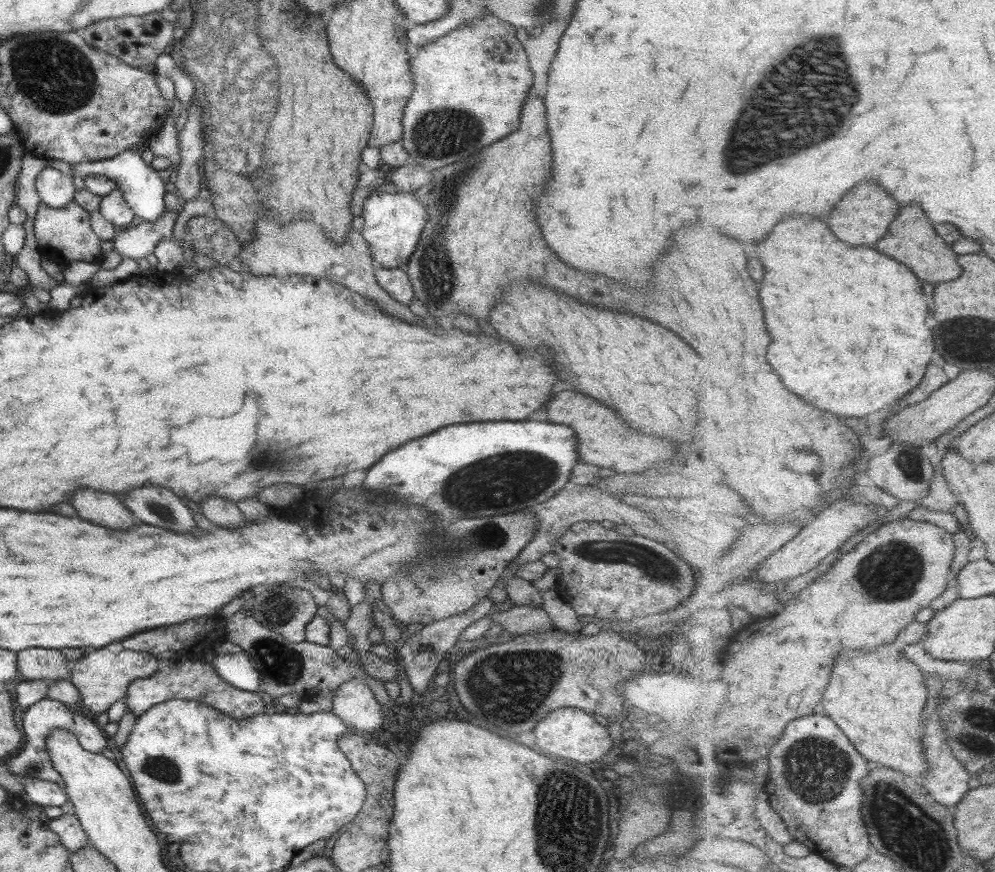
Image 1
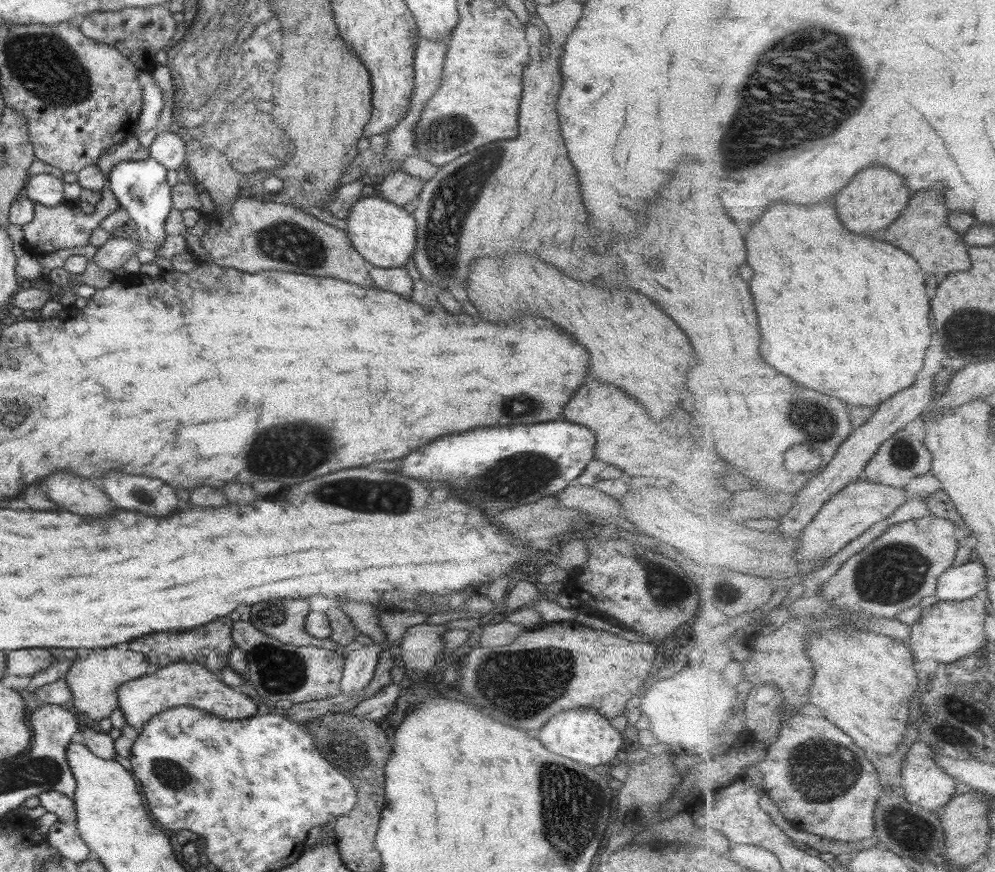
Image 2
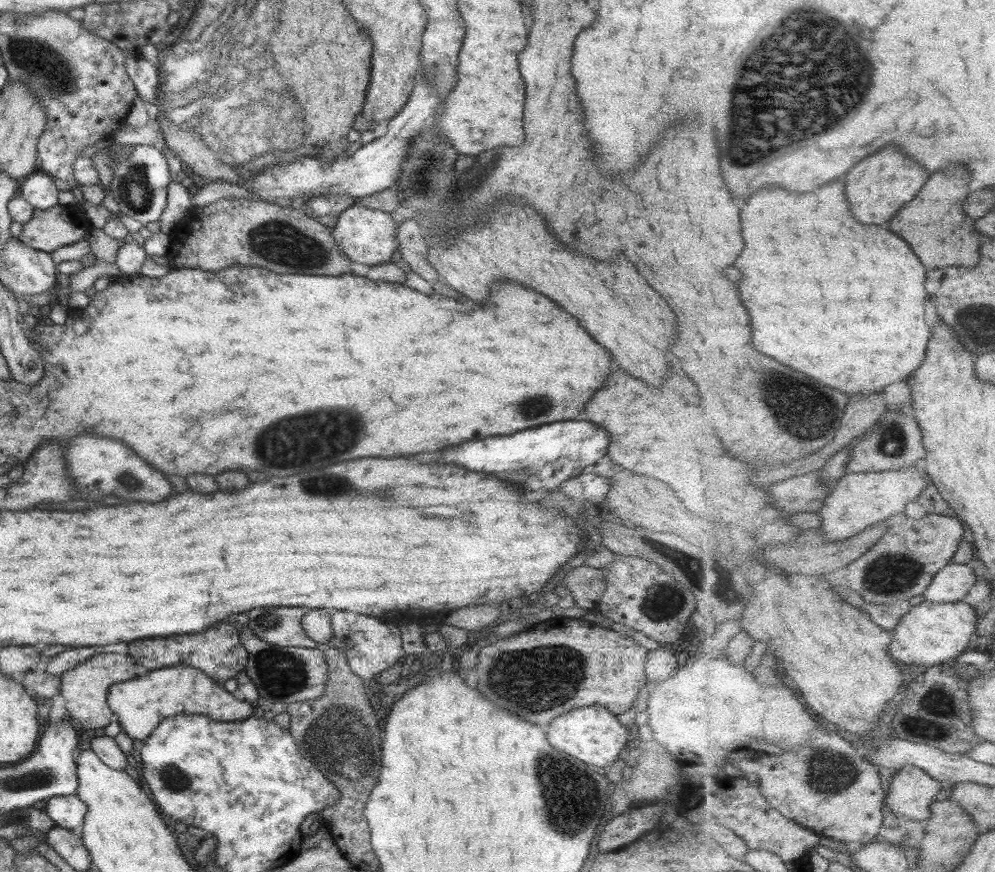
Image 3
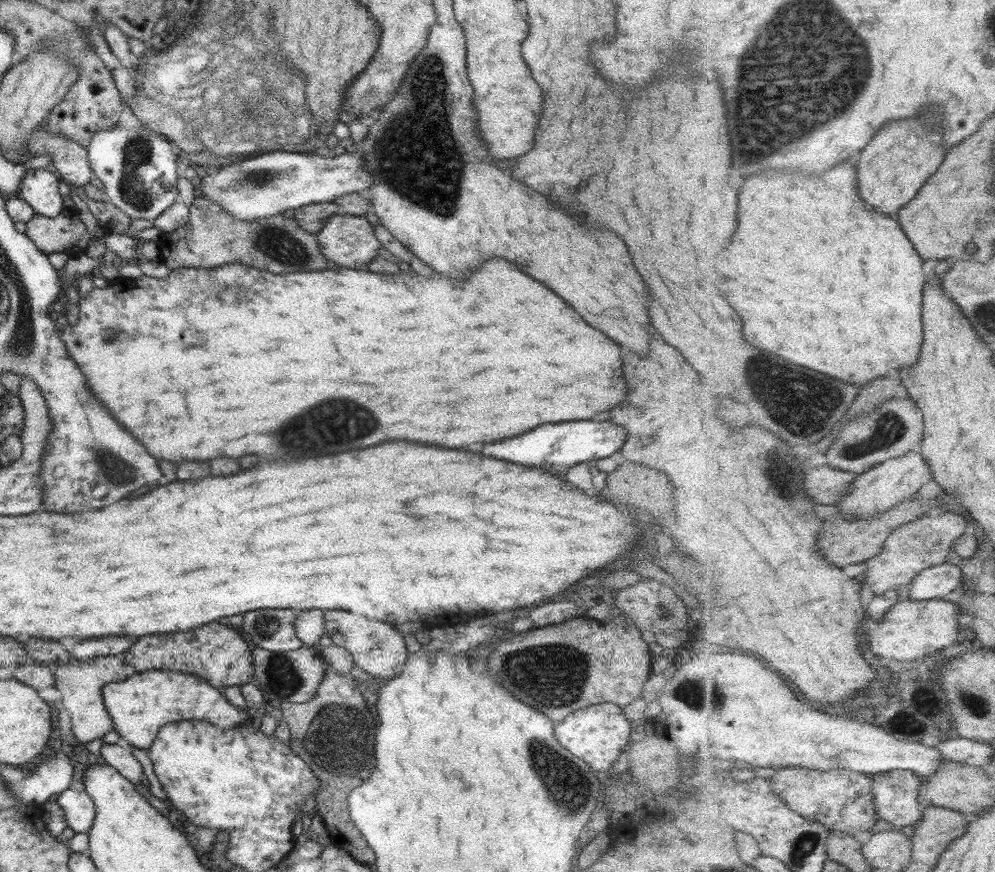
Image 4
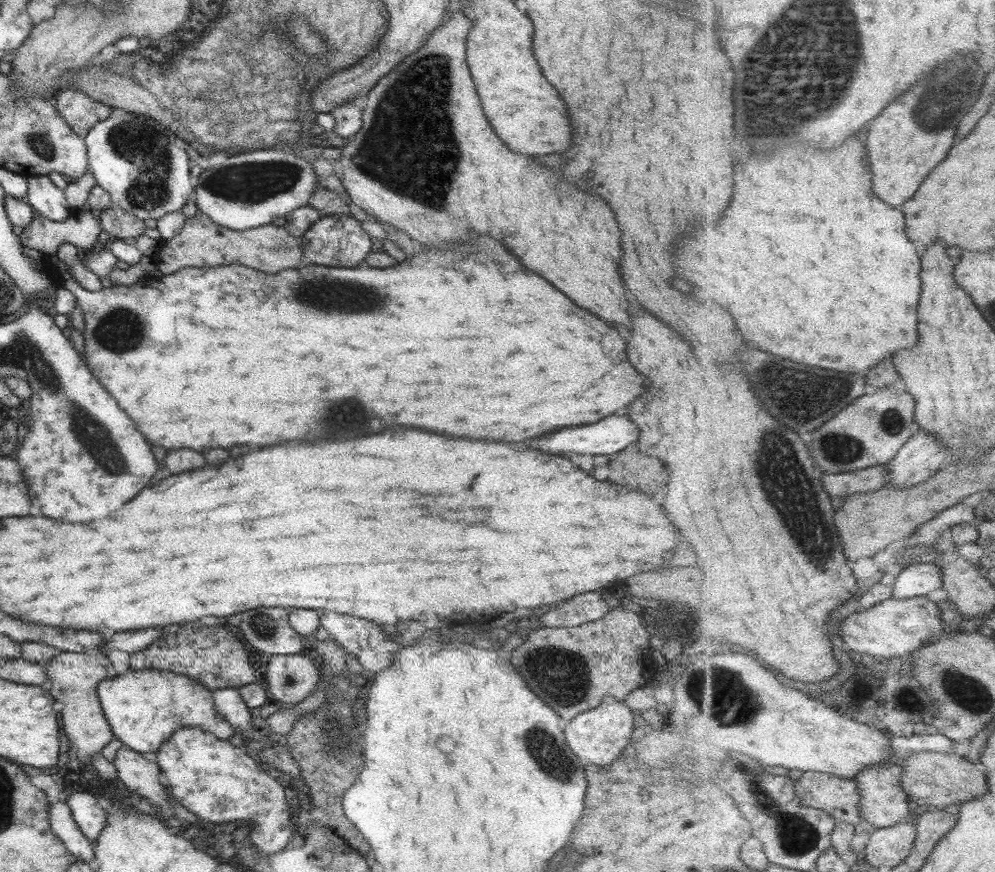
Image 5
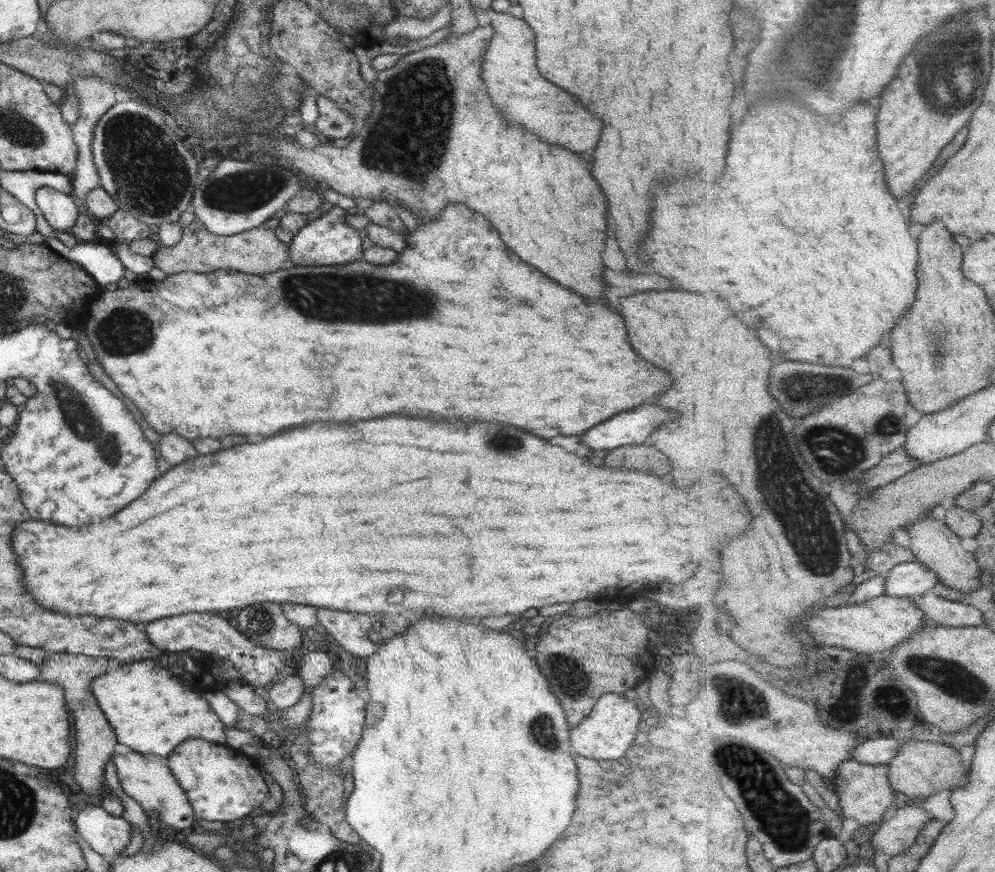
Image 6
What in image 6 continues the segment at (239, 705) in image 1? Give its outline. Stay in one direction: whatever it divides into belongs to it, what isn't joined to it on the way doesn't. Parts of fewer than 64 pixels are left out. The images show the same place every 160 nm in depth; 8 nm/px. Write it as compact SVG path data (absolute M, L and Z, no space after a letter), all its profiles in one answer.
M154 659L125 662L115 671L95 677L91 683L91 692L113 732L117 734L117 742L128 746L133 752L159 759L165 758L172 749L171 746L183 742L185 738L199 737L220 745L225 742L225 726L213 710L209 709L207 701L197 692L193 692L189 686L181 684L177 678L173 682L173 674L167 669L163 670Z

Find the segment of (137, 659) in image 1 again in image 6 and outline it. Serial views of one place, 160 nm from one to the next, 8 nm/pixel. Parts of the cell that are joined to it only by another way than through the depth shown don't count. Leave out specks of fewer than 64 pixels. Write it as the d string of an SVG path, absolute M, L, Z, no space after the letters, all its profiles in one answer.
M46 652L39 666L38 680L56 684L61 687L64 705L73 716L73 732L75 732L75 776L73 780L79 784L79 792L85 796L105 796L103 794L103 770L105 763L111 758L110 754L117 740L111 725L105 720L96 698L91 692L91 683L95 677L105 674L107 658L90 657L87 655Z

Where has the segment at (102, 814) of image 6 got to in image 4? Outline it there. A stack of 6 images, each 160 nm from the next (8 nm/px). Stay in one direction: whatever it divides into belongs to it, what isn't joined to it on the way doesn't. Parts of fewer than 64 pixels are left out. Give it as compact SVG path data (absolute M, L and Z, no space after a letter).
M71 786L57 796L55 803L61 808L68 834L83 834L91 828L95 808L83 790Z

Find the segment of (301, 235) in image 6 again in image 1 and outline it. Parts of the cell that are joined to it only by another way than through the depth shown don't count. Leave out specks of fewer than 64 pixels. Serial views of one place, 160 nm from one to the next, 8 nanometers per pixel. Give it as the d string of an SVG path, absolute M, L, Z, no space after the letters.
M381 189L365 199L360 216L363 218L363 225L359 232L369 247L373 263L385 269L403 269L413 254L418 237L428 219L423 200L417 198L414 192Z

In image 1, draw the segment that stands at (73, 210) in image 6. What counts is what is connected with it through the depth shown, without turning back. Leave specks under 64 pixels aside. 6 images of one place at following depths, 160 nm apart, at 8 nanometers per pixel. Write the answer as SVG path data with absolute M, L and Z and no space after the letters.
M45 167L38 172L34 180L40 202L49 208L63 208L74 200L76 190L72 185L71 174L63 174L52 167Z

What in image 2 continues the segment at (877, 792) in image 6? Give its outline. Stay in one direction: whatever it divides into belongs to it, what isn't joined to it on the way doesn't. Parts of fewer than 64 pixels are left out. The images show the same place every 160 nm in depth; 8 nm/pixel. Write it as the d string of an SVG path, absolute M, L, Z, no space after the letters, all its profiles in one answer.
M921 740L917 744L912 744L907 758L903 761L901 770L901 785L905 789L905 797L914 805L923 807L925 810L940 814L944 812L945 806L955 796L955 786L957 782L943 770L936 761L936 750L928 744L923 744Z

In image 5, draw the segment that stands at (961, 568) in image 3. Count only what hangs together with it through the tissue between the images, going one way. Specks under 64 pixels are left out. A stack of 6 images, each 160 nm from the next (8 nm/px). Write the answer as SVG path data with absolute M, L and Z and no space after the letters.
M912 563L903 567L895 578L893 597L925 597L937 588L944 588L943 577L944 571L935 563Z

